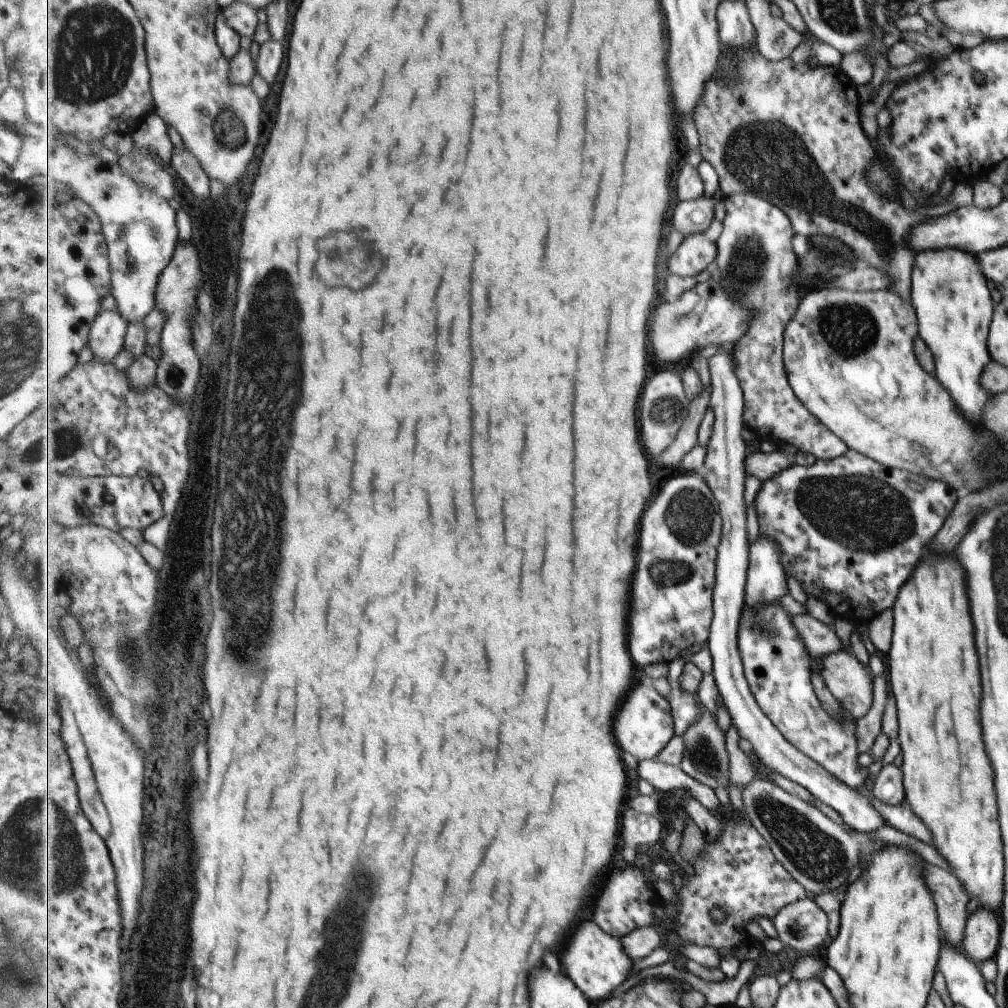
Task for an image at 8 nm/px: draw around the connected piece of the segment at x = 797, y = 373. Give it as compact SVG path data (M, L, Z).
M834 286L832 290L830 288L812 290L812 292L806 294L806 298L802 301L801 308L794 317L793 322L789 324L789 330L785 336L785 361L789 368L791 383L797 391L797 395L804 401L806 408L815 417L818 417L818 420L821 420L827 429L837 433L850 449L861 452L864 456L869 456L887 467L906 469L910 470L910 472L916 472L916 474L924 474L924 476L934 478L934 480L942 480L942 482L950 484L950 488L954 488L954 490L976 492L982 486L998 480L1000 468L998 468L998 456L994 456L998 446L994 446L994 436L990 436L988 432L982 432L978 424L966 420L960 414L960 410L954 404L954 400L950 398L950 394L918 362L913 349L914 339L918 336L919 324L911 302L902 300L901 296L890 292L888 289L854 291Z

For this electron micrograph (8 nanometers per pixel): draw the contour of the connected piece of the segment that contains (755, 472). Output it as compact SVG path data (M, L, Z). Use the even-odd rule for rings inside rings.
M761 450L758 453L750 453L747 458L747 471L750 476L756 476L762 482L766 482L788 467L792 467L792 462L785 452L765 452Z

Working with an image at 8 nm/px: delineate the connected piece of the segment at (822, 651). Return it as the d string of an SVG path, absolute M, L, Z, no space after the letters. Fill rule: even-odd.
M809 613L792 616L794 626L804 639L810 658L818 661L834 651L840 651L840 641L832 625L824 624Z

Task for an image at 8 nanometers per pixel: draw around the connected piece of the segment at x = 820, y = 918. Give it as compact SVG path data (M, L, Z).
M813 896L783 908L772 921L778 938L800 955L812 954L828 938L828 917Z

